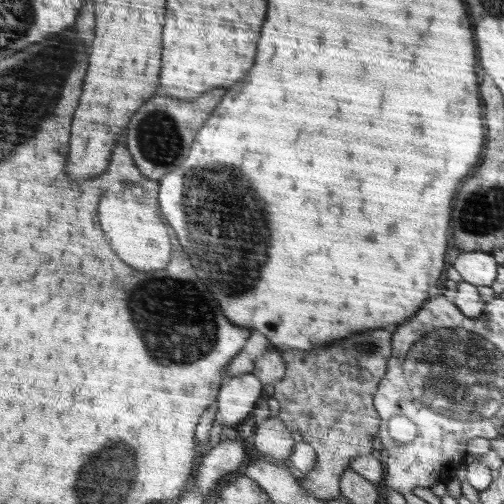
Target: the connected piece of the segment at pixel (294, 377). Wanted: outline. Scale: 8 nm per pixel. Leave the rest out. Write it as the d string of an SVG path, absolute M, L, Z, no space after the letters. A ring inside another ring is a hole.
M396 326L374 330L374 332L362 332L362 334L350 336L346 340L336 342L330 348L324 348L324 350L318 350L312 354L304 354L302 350L281 350L287 369L285 375L274 384L273 397L278 400L280 405L277 417L286 428L293 432L300 432L303 441L312 445L312 448L315 448L318 453L315 467L310 472L304 473L303 478L297 479L304 491L314 494L314 499L320 501L340 500L342 497L340 482L343 472L356 458L372 452L372 440L374 440L378 426L380 426L374 396L378 383L385 375L388 360L393 355L390 338L392 338L394 330L396 330ZM360 338L378 338L374 350L360 354Z

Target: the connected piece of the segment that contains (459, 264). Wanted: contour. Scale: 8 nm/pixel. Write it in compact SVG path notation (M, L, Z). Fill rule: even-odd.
M464 252L454 260L452 266L464 281L476 287L490 287L498 278L499 263L491 253Z

